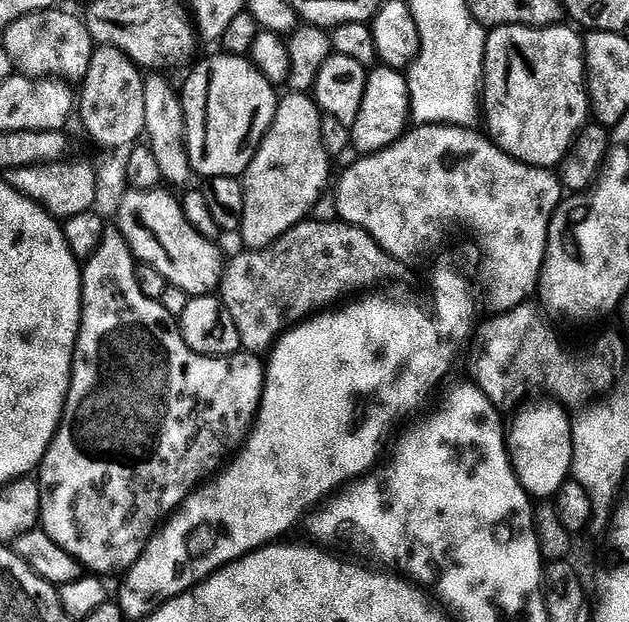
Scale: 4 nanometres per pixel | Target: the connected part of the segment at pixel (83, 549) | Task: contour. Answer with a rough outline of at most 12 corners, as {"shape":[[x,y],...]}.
{"shape":[[106,225],[40,529],[121,576],[249,437],[258,355],[195,353]]}

